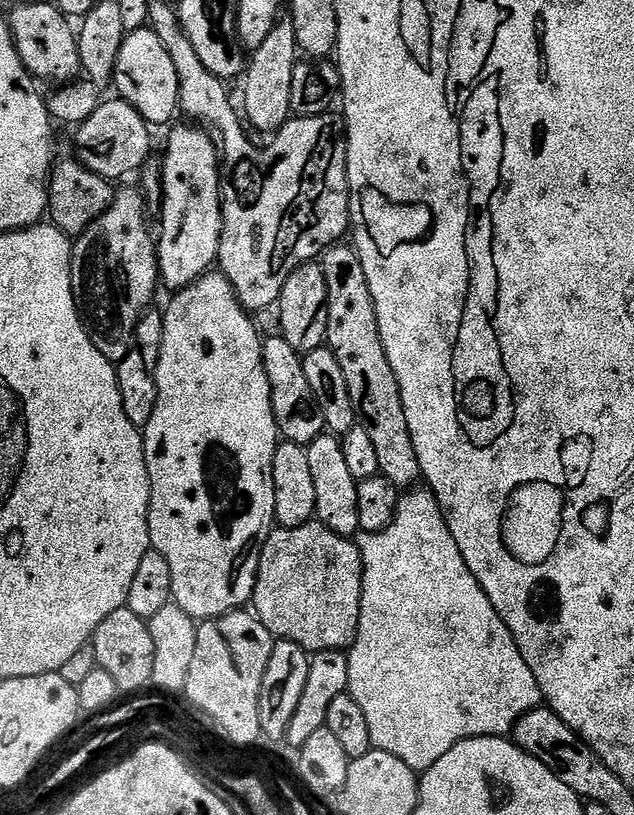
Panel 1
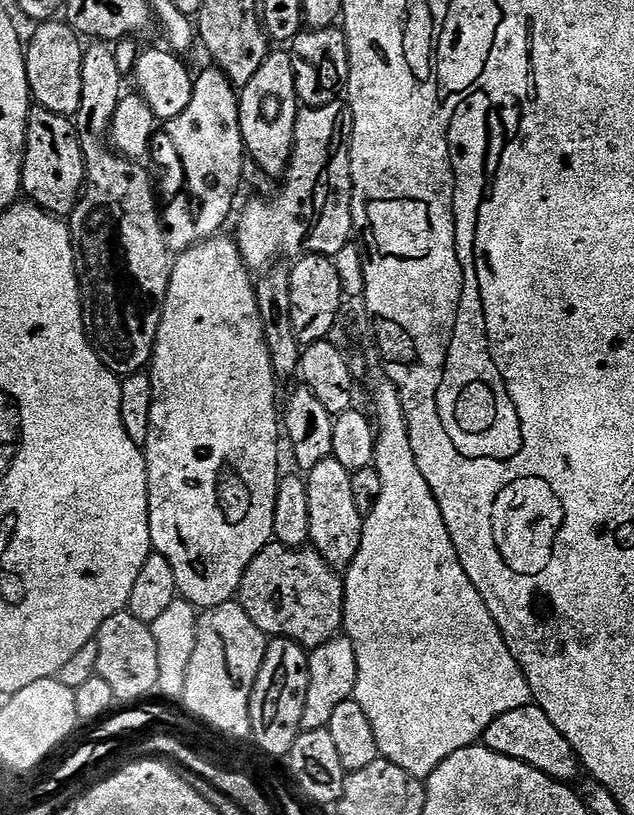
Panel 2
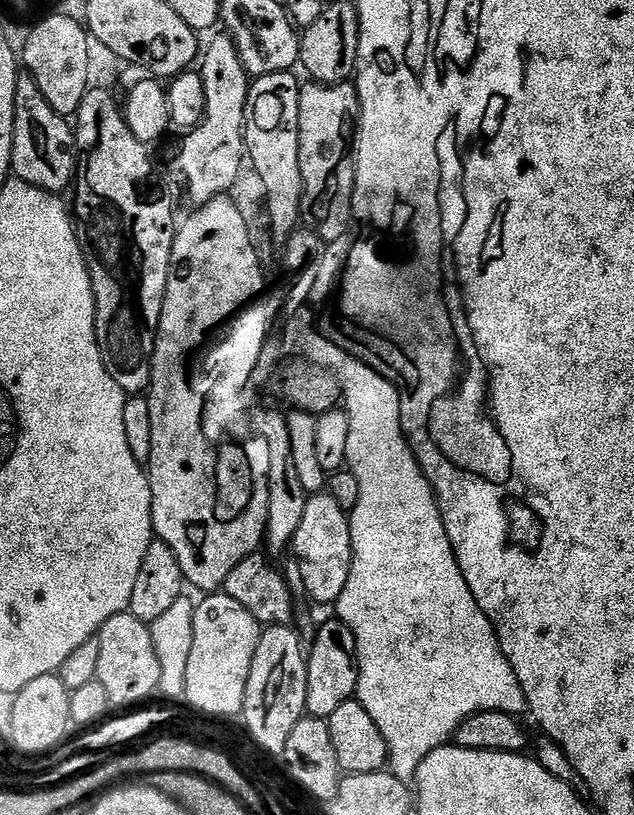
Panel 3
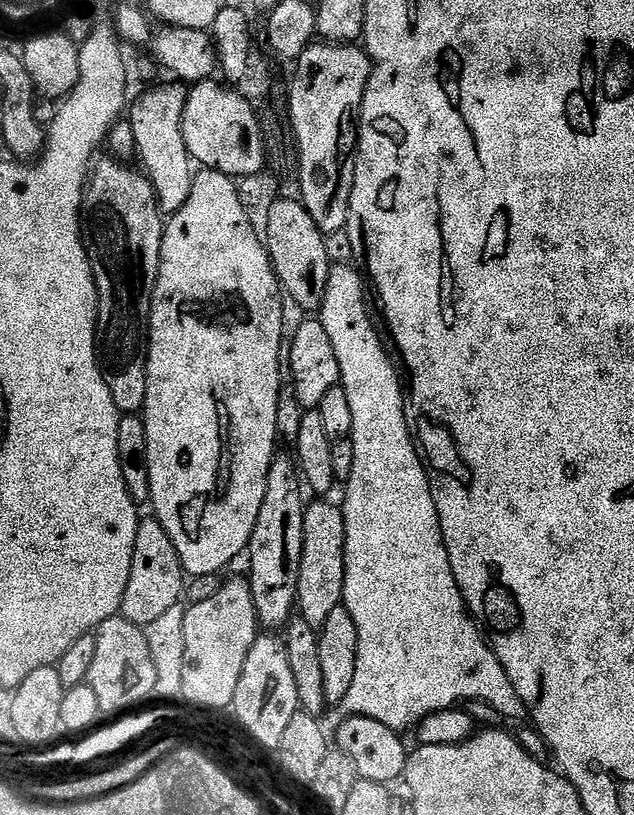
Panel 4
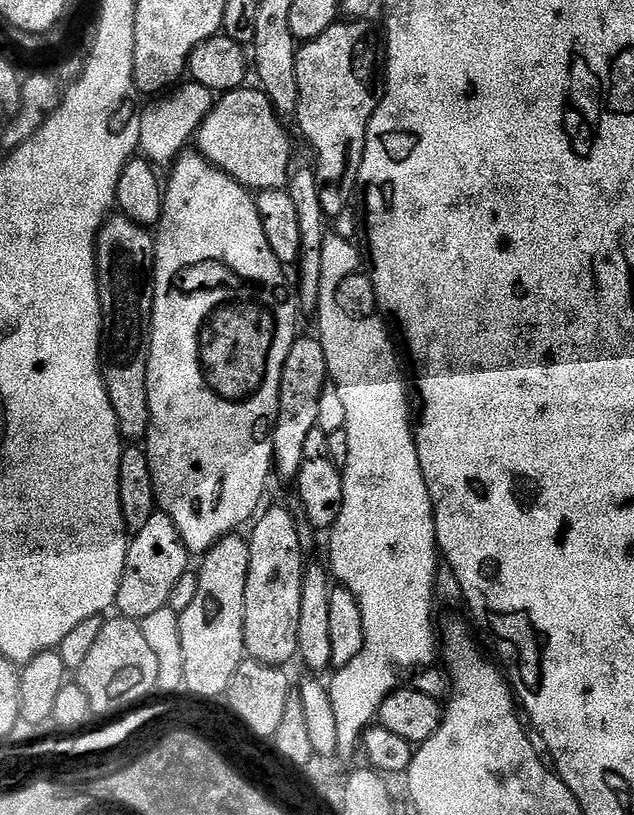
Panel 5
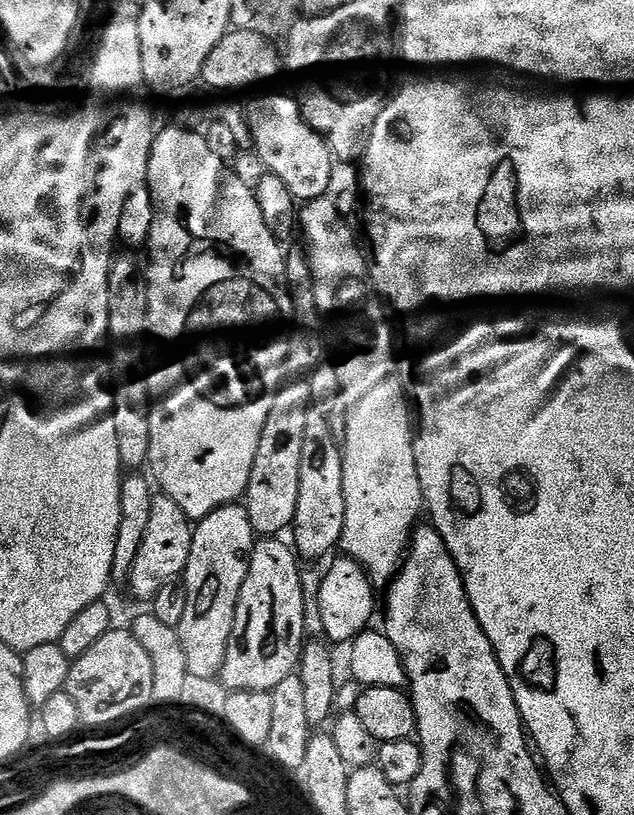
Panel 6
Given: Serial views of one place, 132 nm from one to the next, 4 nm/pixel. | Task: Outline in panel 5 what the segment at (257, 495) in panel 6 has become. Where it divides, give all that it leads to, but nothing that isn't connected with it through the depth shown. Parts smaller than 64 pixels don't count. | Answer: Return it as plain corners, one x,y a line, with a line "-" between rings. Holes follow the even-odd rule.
301,335
290,346
290,354
286,354
286,362
282,366
282,382
280,383
280,408
272,430
272,458
274,472
278,477
295,481
304,461
306,438
310,438
310,430
318,427
318,398
330,377
326,366
326,350
320,345
315,335

